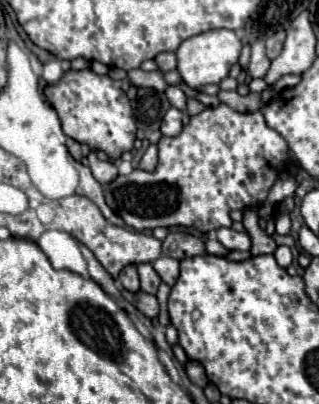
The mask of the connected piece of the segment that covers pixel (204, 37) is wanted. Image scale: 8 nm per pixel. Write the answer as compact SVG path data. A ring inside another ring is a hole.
M220 28L220 30L208 30L202 34L196 34L188 40L184 40L180 44L180 48L176 50L178 72L190 88L200 88L206 84L220 84L220 80L224 80L228 76L230 68L238 62L240 50L242 50L242 42L232 30Z

